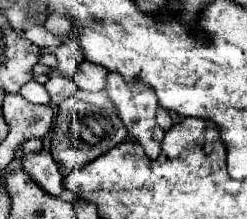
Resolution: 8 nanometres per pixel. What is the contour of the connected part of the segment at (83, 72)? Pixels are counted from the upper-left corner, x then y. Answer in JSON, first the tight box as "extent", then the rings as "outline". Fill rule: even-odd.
{"extent":[76,61,106,91],"outline":[[[82,61],[78,65],[78,75],[76,75],[76,85],[84,91],[100,91],[104,89],[104,77],[106,77],[106,69],[88,61]]]}

